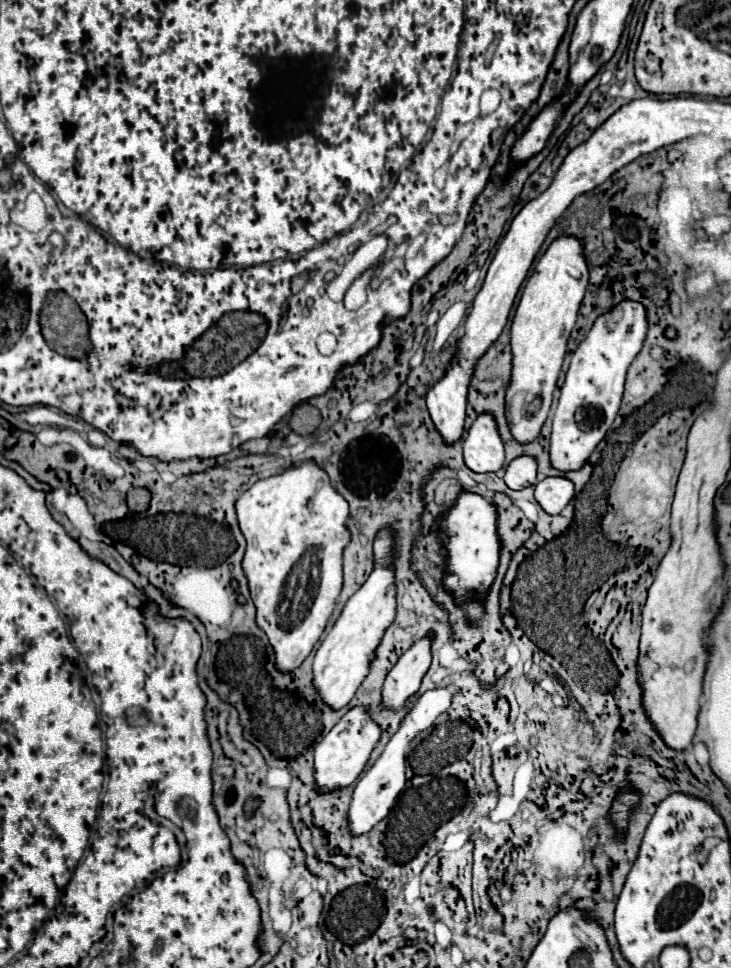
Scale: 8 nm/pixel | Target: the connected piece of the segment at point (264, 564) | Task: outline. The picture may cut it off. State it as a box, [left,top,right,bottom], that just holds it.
[237,460,351,672]

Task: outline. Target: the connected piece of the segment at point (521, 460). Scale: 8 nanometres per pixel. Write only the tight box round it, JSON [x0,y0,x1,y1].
[505,456,537,490]

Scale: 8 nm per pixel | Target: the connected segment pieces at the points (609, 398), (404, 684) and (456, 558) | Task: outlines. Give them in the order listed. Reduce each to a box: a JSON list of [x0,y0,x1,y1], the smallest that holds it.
[[549,300,647,472],[383,636,433,710],[439,492,499,604]]

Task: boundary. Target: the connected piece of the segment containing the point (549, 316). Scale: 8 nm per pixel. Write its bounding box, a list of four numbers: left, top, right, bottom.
[505,236,589,444]

